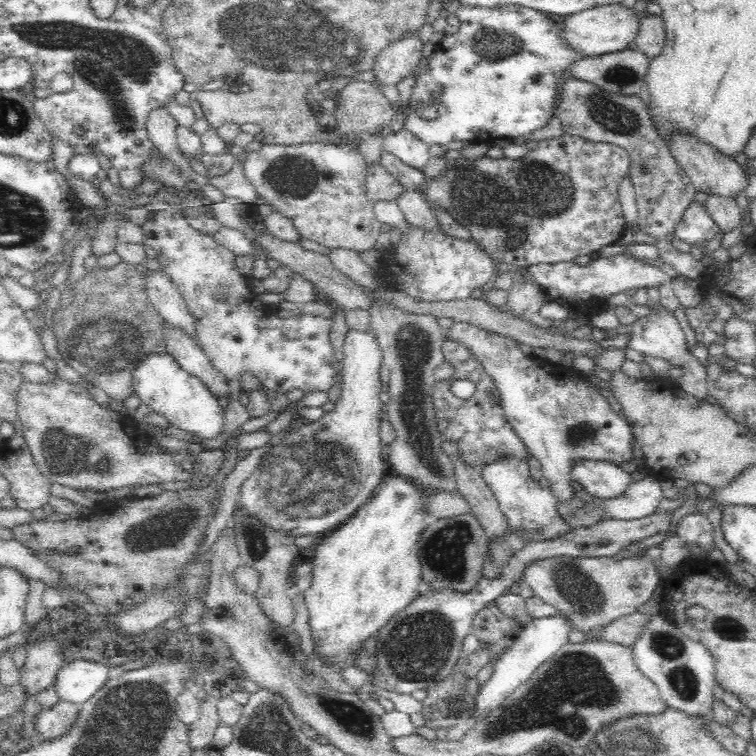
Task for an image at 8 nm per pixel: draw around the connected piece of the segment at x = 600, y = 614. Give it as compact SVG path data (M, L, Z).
M560 556L548 558L548 560L542 560L534 566L530 566L524 576L526 576L526 584L534 592L534 595L540 598L544 604L556 608L556 614L560 615L562 619L566 619L570 630L582 635L582 643L610 643L604 637L605 628L618 622L622 617L638 613L638 607L652 599L658 584L660 584L651 560L646 560L646 562L628 559L615 561L610 557Z

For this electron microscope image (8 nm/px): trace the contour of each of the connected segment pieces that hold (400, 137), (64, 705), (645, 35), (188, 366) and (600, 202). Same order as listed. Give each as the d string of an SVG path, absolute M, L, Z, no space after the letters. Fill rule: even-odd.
M408 131L383 133L381 148L391 152L411 169L421 172L430 158L430 146Z
M62 701L52 710L44 709L37 720L37 729L46 741L65 737L77 723L83 705Z
M645 15L638 18L638 35L634 42L638 45L638 51L646 53L650 59L658 56L666 43L666 29L662 15Z
M170 327L166 328L165 341L167 353L182 369L202 381L202 386L206 387L212 395L228 398L229 378L212 364L199 343L194 343L182 332Z
M565 133L562 136L553 137L548 140L541 140L540 146L527 152L523 159L493 159L491 157L482 157L481 159L464 160L463 156L458 156L460 168L457 170L447 170L447 174L443 177L438 176L438 180L434 179L432 184L428 184L428 198L430 202L438 202L444 204L452 217L467 228L470 227L471 238L476 242L483 251L486 251L493 260L499 264L506 262L509 265L516 264L521 267L531 267L537 264L556 264L557 262L570 262L578 256L590 255L597 252L604 246L616 243L625 233L626 218L622 212L622 204L620 203L620 195L618 195L619 183L624 177L630 174L630 159L628 153L616 145L606 143L595 143L590 140L583 139L579 136Z

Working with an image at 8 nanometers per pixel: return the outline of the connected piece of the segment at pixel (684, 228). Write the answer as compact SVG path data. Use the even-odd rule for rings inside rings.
M692 202L689 210L676 223L673 235L690 245L702 245L719 233L716 223L705 209Z

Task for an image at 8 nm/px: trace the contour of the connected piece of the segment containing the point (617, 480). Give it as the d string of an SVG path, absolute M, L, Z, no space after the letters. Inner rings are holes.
M584 462L573 470L573 477L601 502L620 499L634 481L627 469L610 463Z

